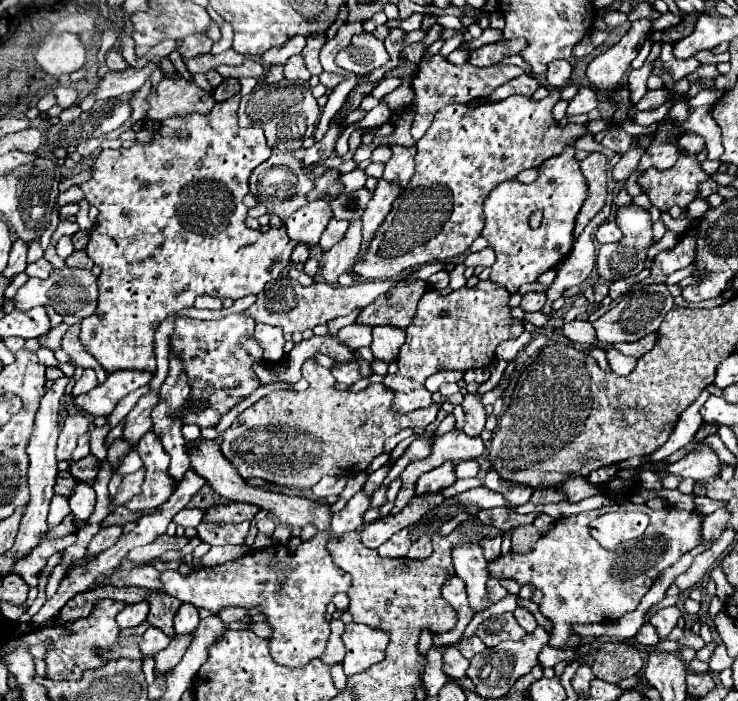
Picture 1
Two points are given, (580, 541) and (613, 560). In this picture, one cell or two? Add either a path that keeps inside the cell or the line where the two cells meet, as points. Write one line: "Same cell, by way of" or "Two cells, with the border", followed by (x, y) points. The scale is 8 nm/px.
Same cell, by way of (597, 553)

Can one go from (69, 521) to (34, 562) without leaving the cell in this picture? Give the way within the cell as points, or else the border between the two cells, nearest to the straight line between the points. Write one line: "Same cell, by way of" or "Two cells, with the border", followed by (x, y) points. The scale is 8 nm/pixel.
Two cells, with the border (41, 539), (56, 539), (66, 537), (67, 535), (75, 534)

